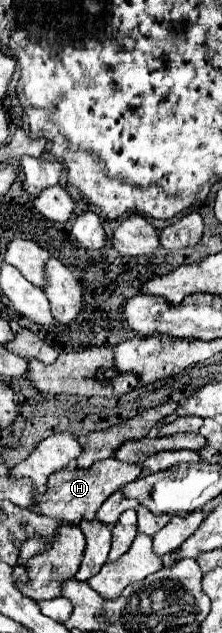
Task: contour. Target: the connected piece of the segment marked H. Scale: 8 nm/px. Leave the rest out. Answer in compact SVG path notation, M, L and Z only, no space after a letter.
M106 458L98 464L92 464L90 468L62 468L54 476L50 476L48 490L36 496L36 504L40 506L44 516L58 518L66 524L78 524L82 518L92 520L96 518L98 508L110 494L114 494L118 488L138 478L140 468L142 464L128 464L116 458Z

